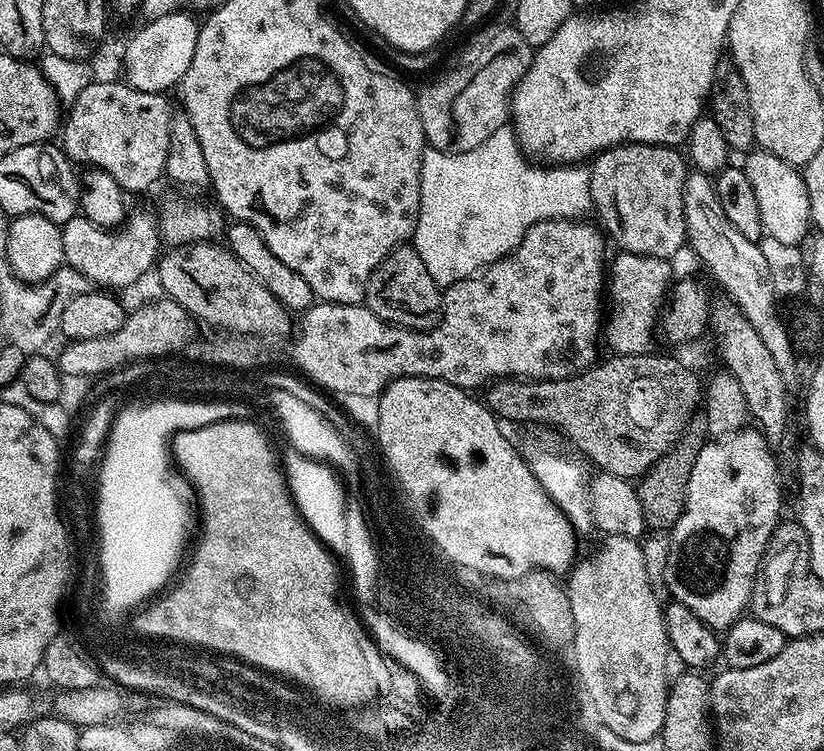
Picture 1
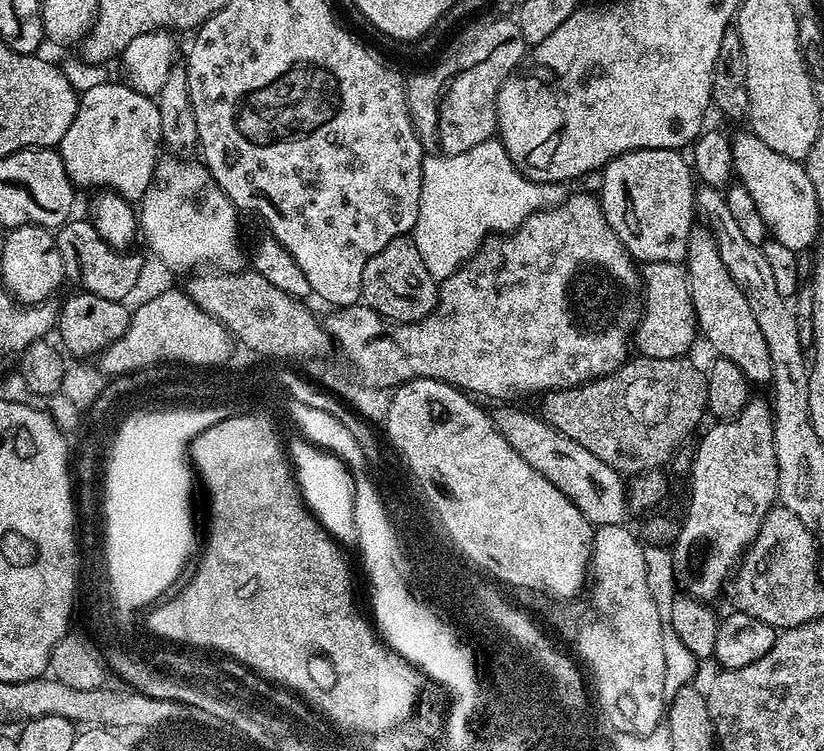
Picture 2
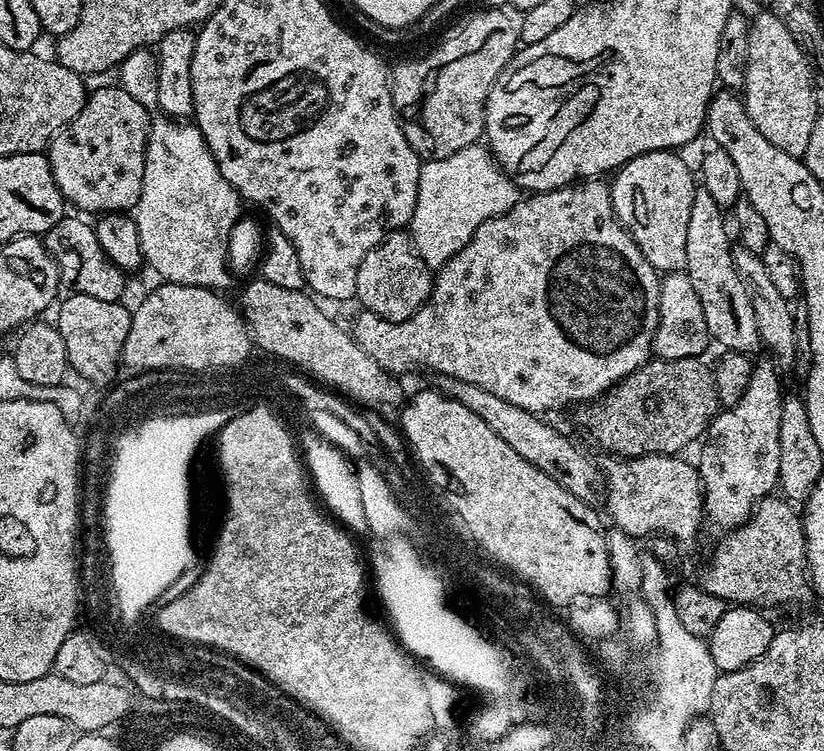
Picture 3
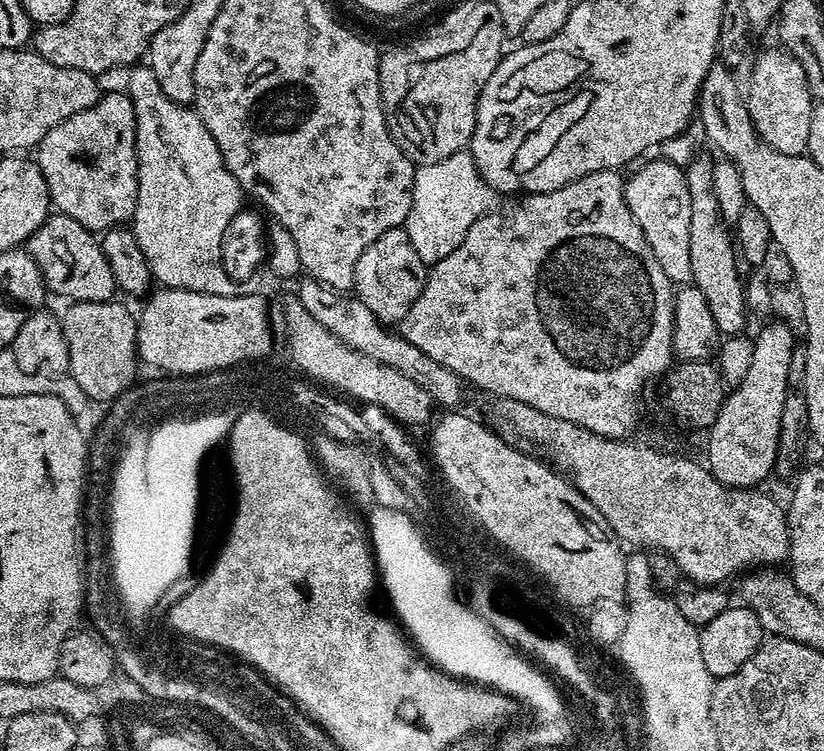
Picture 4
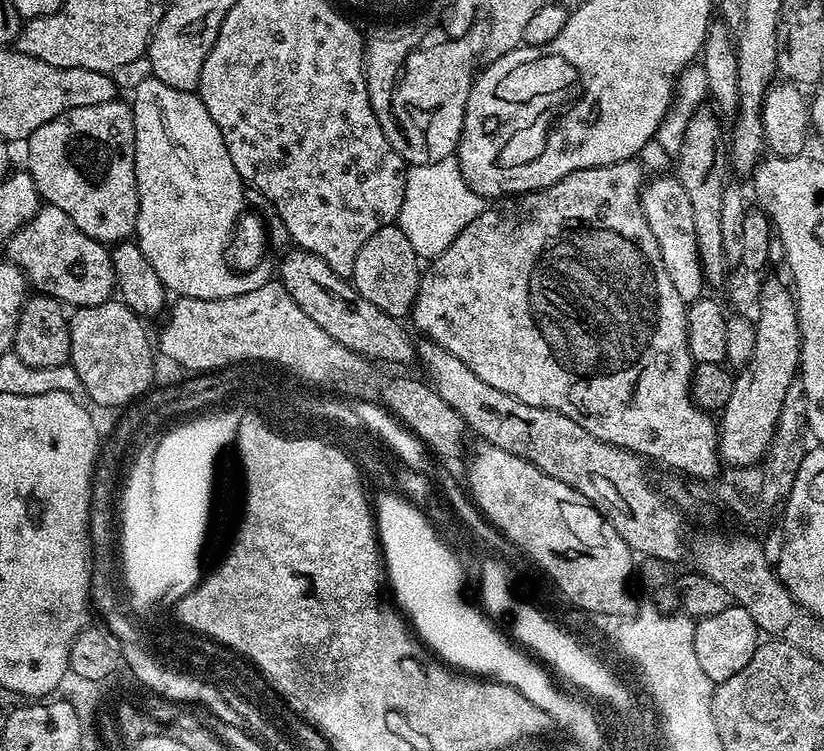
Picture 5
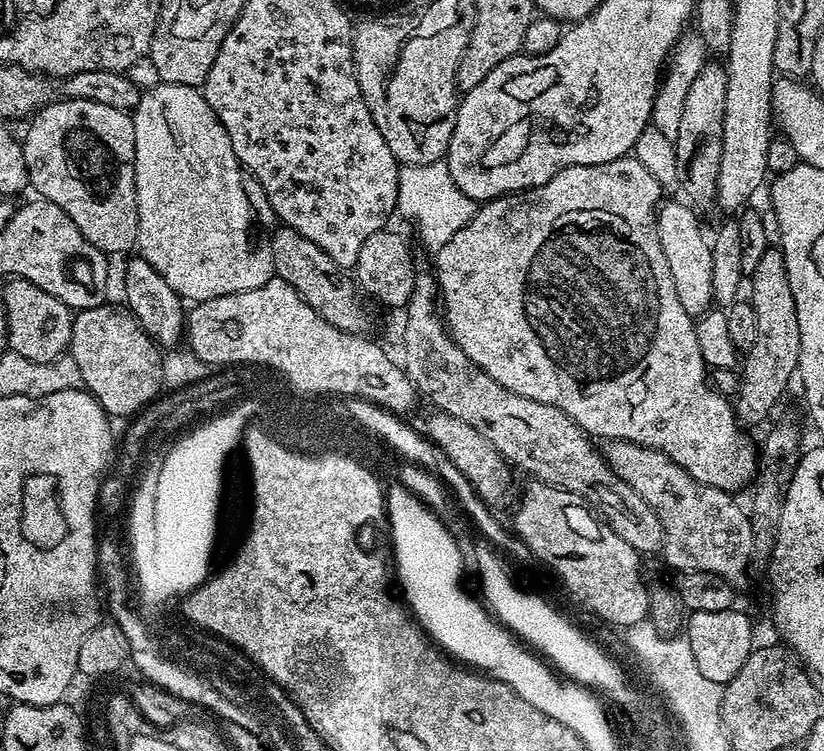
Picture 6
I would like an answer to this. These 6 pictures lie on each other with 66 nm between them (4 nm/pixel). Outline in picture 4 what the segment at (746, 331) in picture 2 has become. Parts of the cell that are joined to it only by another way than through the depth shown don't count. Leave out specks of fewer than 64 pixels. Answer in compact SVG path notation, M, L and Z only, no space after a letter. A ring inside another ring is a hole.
M696 156L684 168L686 186L690 190L690 270L692 284L702 294L706 294L706 306L710 306L710 314L714 314L717 333L724 336L735 336L745 331L744 323L750 317L750 309L746 299L746 284L740 281L738 265L738 249L734 243L730 225L722 218L722 210L718 210L718 197L714 194L714 174L712 173L713 157Z

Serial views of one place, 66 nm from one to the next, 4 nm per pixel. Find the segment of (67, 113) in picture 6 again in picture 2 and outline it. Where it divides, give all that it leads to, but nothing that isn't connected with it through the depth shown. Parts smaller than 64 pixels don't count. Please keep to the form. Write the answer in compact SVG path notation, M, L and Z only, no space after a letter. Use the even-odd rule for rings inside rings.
M109 82L82 93L79 97L80 105L74 114L74 122L70 122L70 130L66 130L61 138L58 151L62 166L66 166L66 174L77 189L117 192L122 198L139 202L152 185L156 165L162 156L162 114L158 114L158 106L153 97L134 90L126 82L119 83Z

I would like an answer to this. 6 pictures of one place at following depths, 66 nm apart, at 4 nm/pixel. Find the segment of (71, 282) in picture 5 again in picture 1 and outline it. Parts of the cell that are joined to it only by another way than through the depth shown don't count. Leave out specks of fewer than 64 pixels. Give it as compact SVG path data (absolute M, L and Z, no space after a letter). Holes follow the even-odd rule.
M129 211L128 219L116 231L98 226L82 214L70 218L62 225L65 265L78 270L88 280L89 285L99 286L104 290L128 288L131 284L138 283L151 268L153 271L162 252L160 244L162 245L162 237L155 211Z

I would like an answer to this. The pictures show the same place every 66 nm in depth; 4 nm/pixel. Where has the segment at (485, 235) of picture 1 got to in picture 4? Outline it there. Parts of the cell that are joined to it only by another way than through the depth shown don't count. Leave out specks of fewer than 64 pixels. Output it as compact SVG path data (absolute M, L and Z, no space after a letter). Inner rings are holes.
M467 151L442 158L442 162L419 165L406 221L406 231L414 250L418 250L418 258L422 258L424 265L431 266L446 258L450 250L458 250L462 238L466 238L466 230L497 204L498 193L478 174L476 163Z

